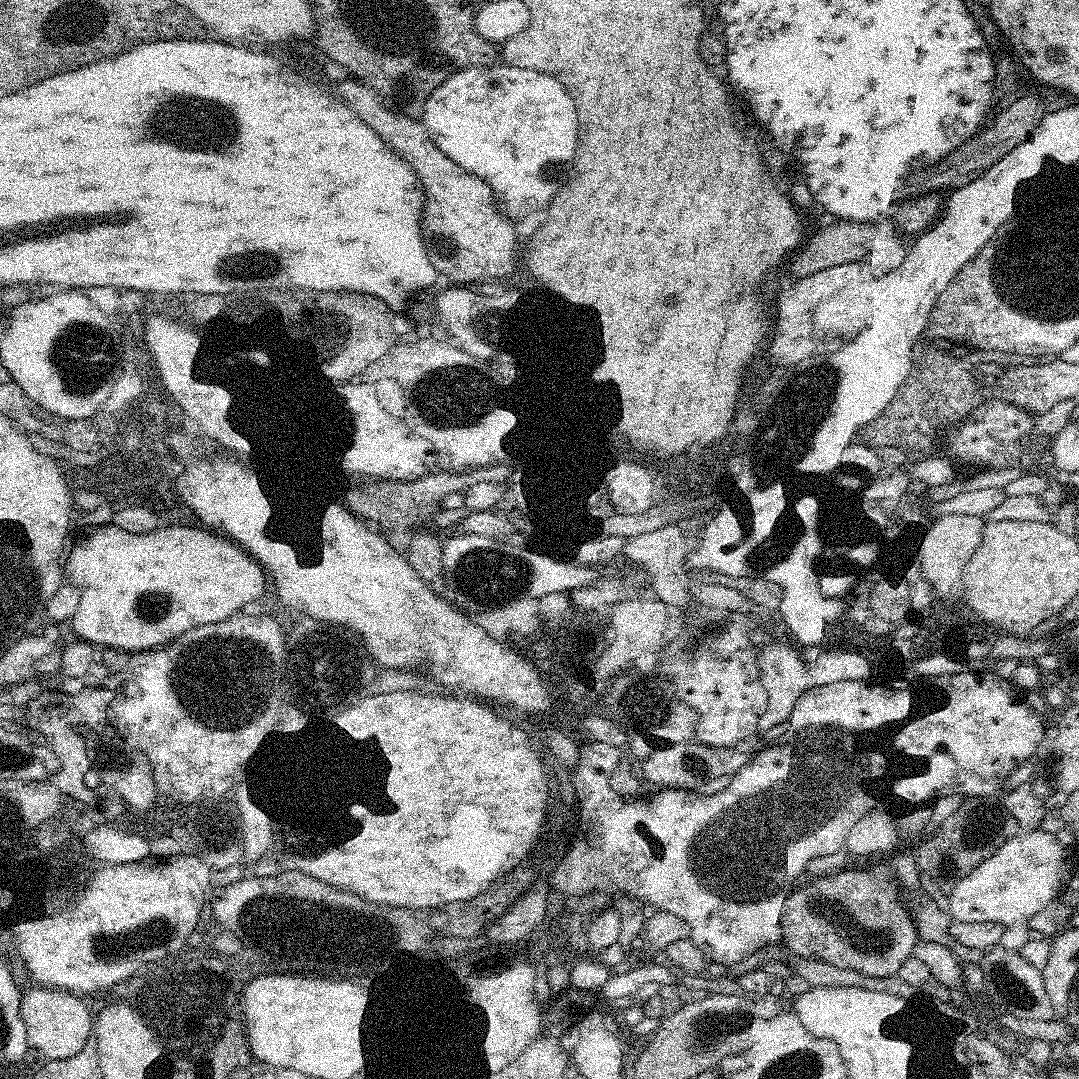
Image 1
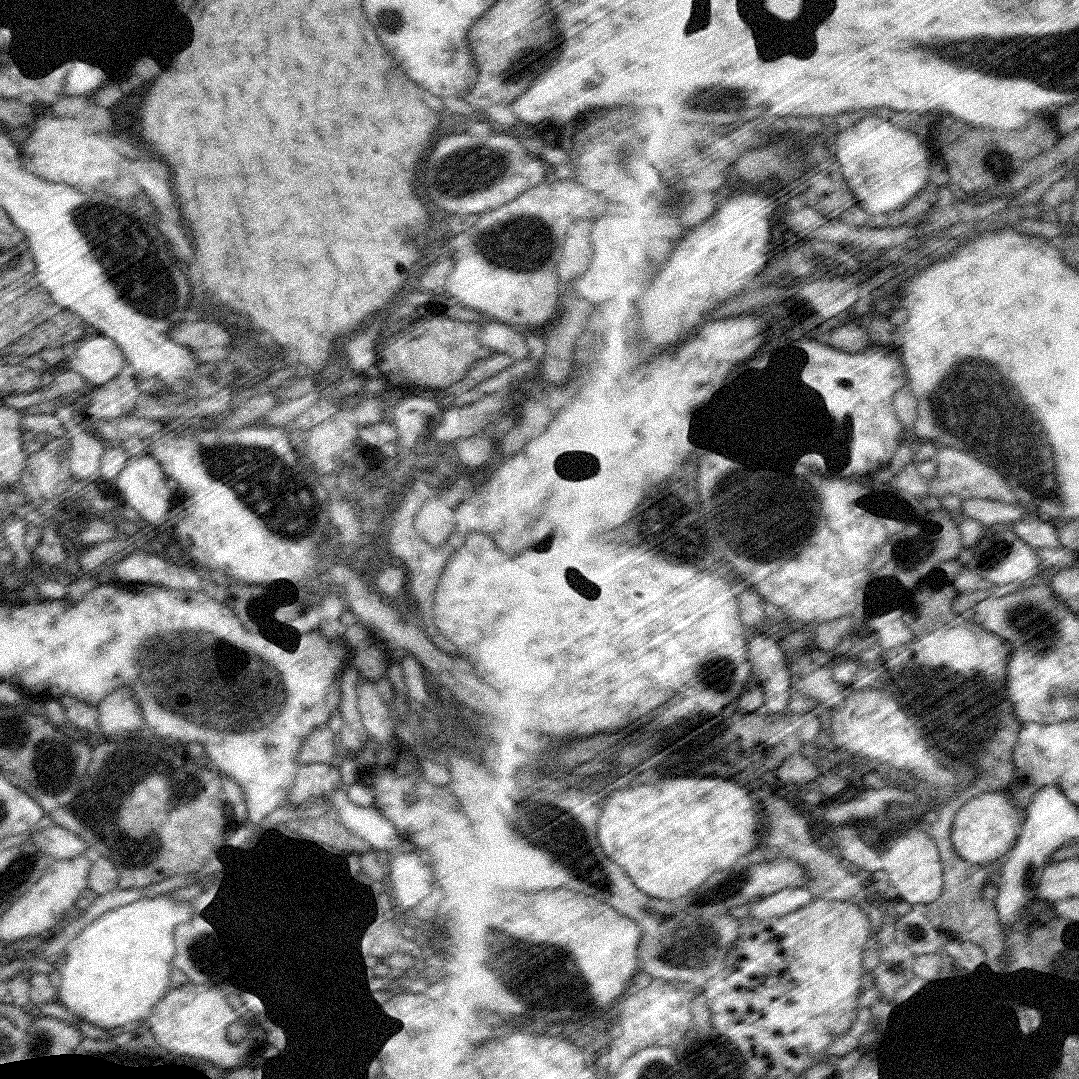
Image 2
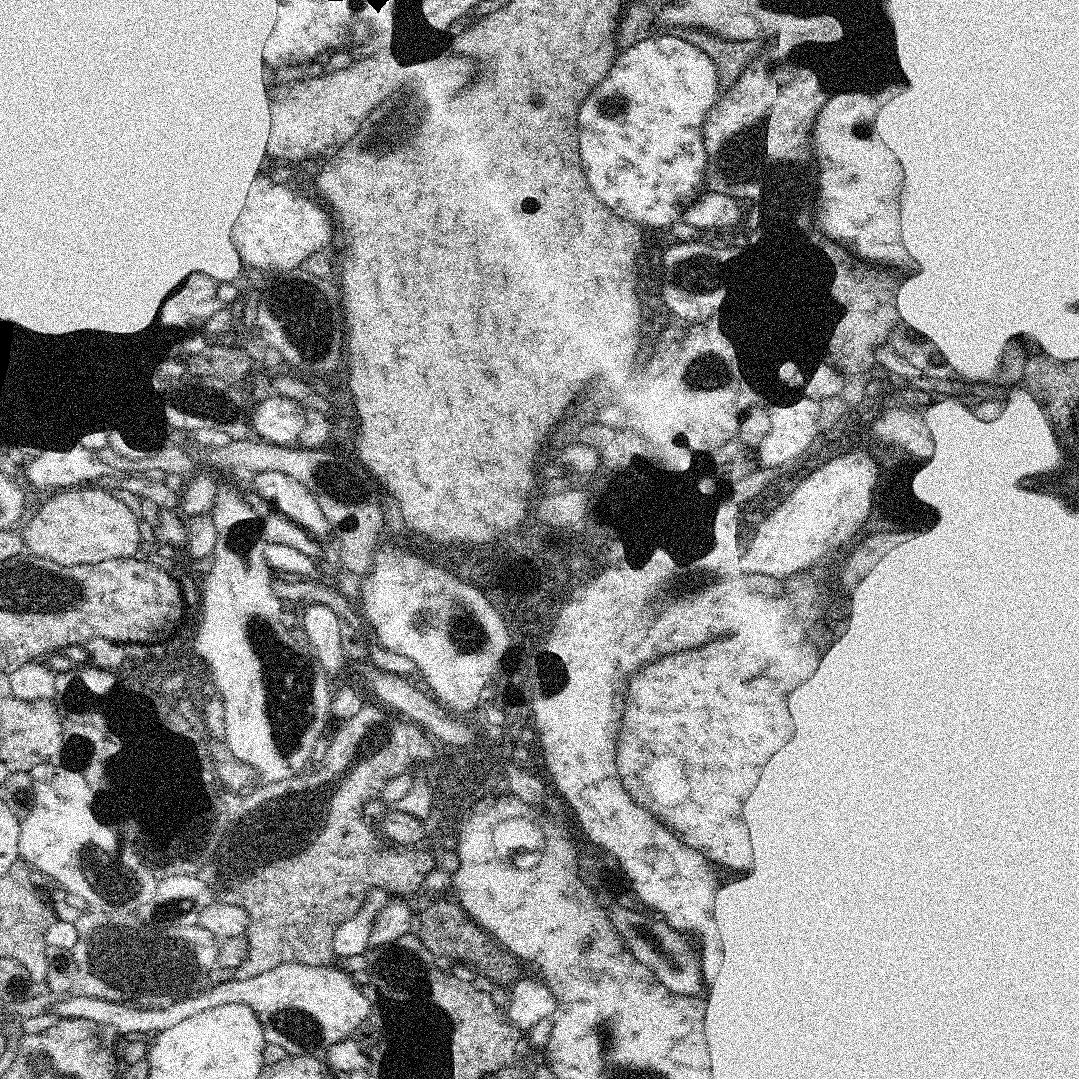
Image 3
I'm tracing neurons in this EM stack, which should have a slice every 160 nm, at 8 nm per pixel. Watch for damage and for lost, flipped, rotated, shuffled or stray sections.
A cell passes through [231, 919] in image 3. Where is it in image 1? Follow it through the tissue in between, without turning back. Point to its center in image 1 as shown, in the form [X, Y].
[982, 936]

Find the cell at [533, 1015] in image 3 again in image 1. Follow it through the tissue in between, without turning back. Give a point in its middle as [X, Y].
[599, 1055]

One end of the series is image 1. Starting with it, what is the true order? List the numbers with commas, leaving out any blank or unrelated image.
1, 2, 3

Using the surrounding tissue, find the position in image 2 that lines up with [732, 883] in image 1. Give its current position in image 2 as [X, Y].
[254, 719]

